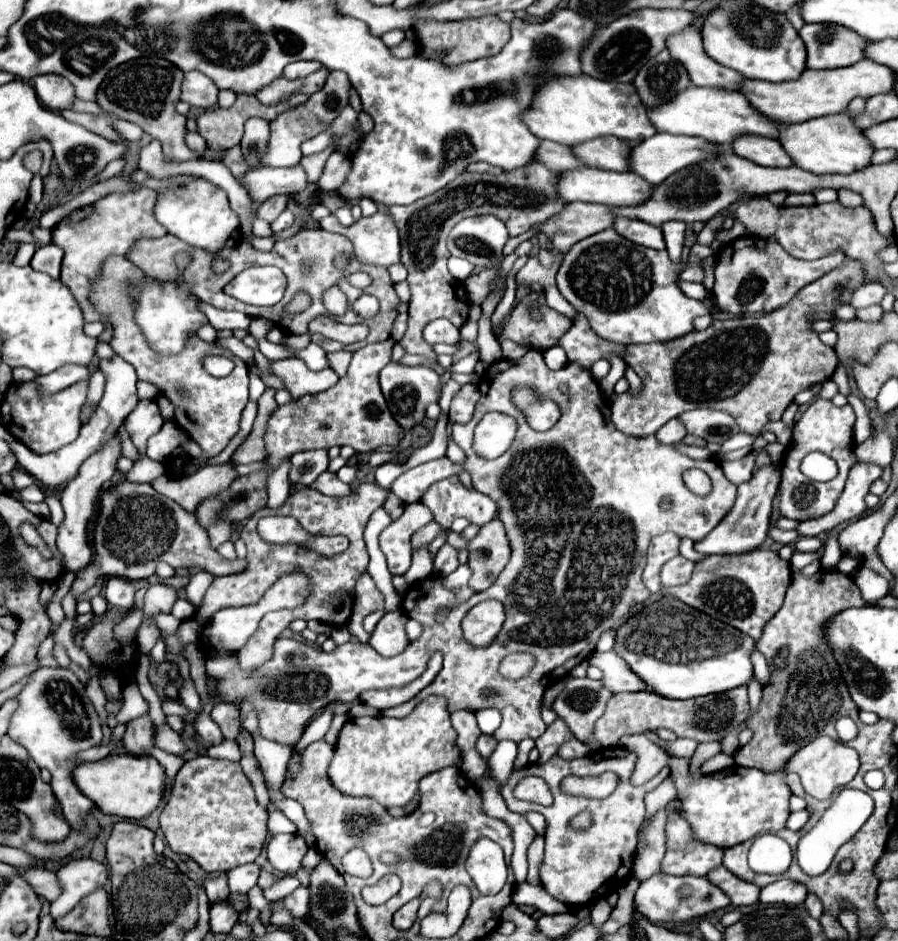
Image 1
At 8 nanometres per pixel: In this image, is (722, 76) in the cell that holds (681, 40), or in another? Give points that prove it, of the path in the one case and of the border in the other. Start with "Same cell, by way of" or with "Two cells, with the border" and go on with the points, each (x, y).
Same cell, by way of (720, 79)

